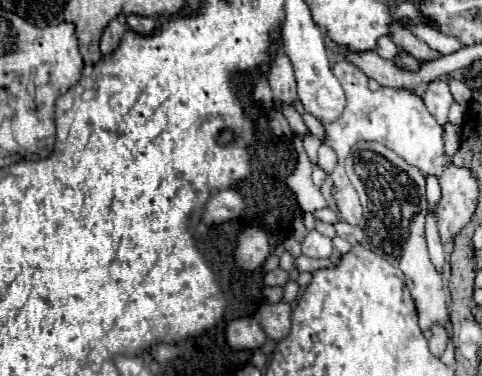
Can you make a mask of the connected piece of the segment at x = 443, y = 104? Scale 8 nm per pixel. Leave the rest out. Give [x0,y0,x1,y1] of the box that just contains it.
[424,79,454,125]

